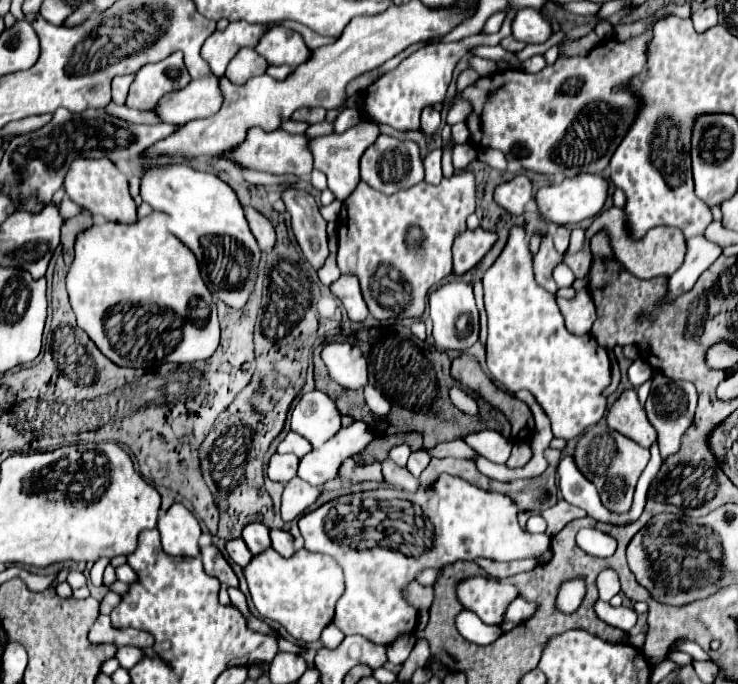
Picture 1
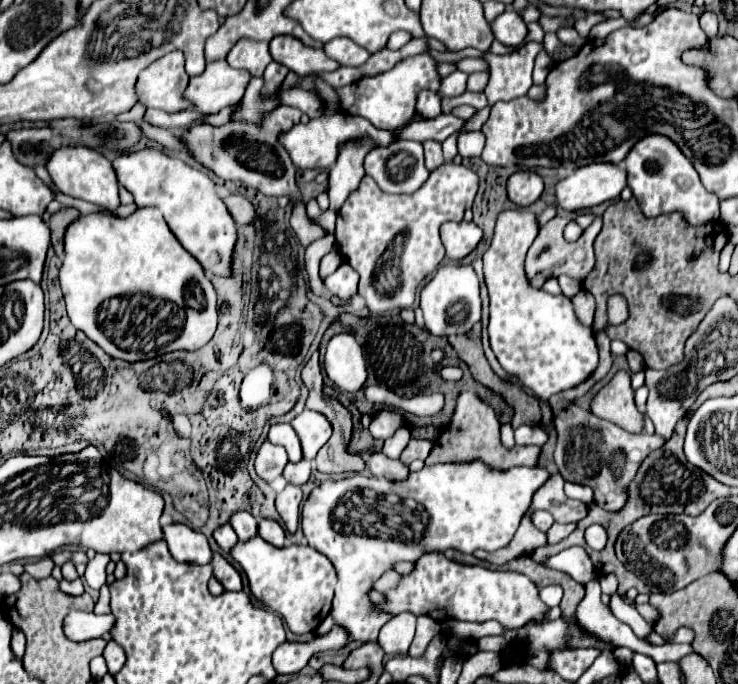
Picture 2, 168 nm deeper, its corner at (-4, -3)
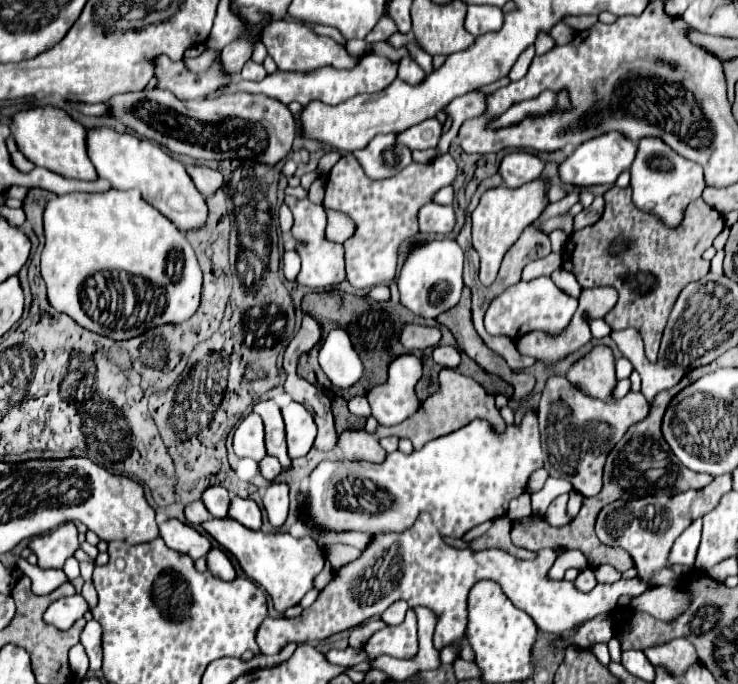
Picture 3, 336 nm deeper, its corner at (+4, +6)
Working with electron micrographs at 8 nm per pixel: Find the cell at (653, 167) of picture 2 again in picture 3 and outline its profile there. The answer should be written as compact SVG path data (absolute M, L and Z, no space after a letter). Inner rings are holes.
M645 137L637 145L637 155L631 165L631 189L633 189L633 203L647 211L661 215L667 225L677 225L683 219L683 209L703 195L705 179L703 169L697 163L683 159L675 153L667 143L657 137Z

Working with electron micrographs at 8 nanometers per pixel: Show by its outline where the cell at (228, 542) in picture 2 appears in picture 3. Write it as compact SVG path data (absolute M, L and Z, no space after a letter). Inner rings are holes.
M195 501L195 503L191 503L191 505L185 507L185 517L187 517L189 523L201 525L201 523L205 523L205 521L211 519L211 513L207 511L207 507L201 501Z

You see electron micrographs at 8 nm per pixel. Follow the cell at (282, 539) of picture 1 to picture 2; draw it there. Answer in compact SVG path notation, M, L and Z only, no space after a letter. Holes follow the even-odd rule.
M261 518L259 520L259 536L273 544L273 546L283 546L285 544L285 532L283 528L275 522L275 520L269 520L269 518Z

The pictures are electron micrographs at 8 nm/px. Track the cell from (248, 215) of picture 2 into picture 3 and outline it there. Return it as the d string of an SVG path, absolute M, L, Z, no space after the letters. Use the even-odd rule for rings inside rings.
M187 167L187 171L203 195L213 195L225 185L223 175L219 171L209 171L209 167Z

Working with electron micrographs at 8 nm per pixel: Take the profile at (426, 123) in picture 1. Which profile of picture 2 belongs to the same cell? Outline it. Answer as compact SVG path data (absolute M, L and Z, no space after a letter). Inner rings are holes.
M423 90L417 96L417 112L425 118L435 118L441 114L441 96L431 90Z

